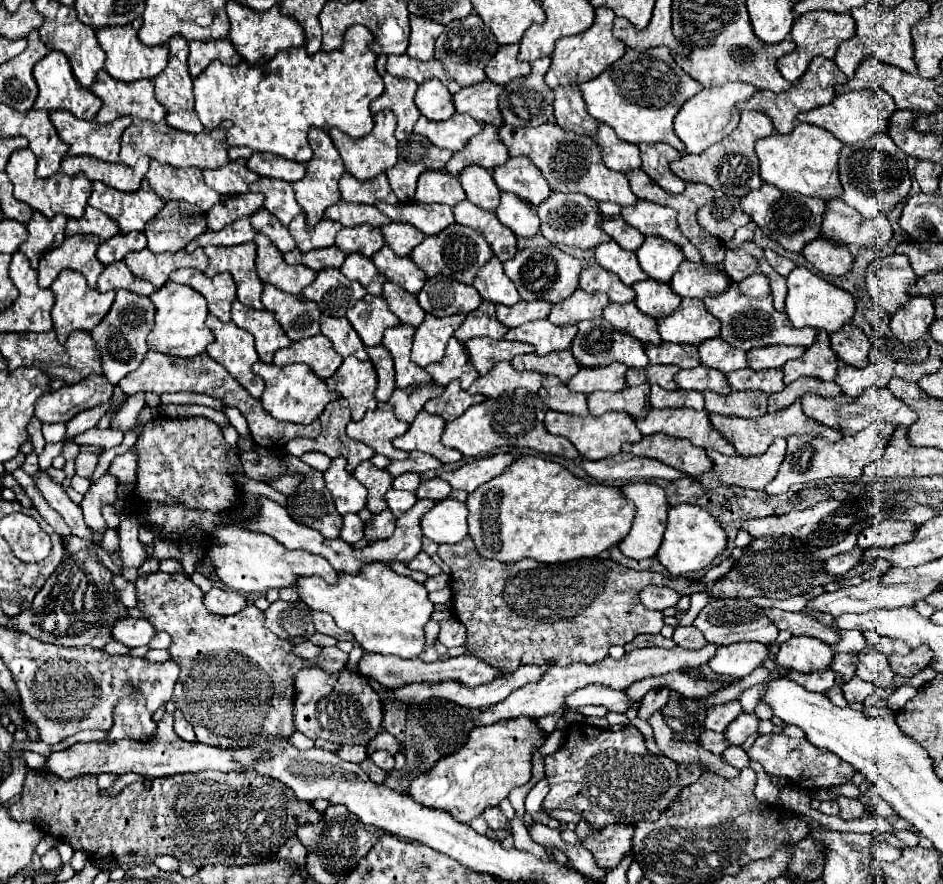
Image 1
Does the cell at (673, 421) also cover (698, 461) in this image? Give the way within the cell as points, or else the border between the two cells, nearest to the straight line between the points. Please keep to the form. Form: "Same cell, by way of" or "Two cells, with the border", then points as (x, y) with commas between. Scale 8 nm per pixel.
Two cells, with the border (643, 436), (656, 435), (658, 434), (658, 432), (661, 432), (665, 435), (673, 436), (673, 439), (690, 439), (693, 445), (705, 448), (707, 451)

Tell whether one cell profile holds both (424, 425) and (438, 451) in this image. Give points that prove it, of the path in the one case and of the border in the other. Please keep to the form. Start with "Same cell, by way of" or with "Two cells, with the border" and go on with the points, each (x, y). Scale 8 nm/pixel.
Same cell, by way of (429, 440)

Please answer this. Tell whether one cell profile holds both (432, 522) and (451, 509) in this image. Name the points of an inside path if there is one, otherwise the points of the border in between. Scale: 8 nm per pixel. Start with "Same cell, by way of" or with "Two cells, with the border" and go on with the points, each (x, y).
Same cell, by way of (442, 517)

